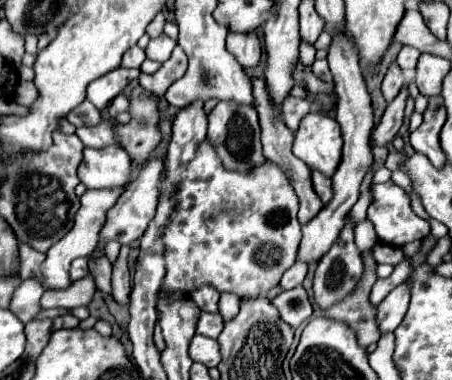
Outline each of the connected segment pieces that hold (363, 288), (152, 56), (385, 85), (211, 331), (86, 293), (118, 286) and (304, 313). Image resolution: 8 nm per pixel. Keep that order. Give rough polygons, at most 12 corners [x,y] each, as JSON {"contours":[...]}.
{"contours":[[[372,250],[362,252],[366,276],[358,292],[328,308],[326,316],[346,320],[358,342],[380,340],[376,306],[368,300],[376,276]],[[162,34],[145,49],[147,59],[164,63],[176,40]],[[396,62],[390,64],[382,94],[386,102],[398,96],[406,76]],[[202,312],[198,334],[218,338],[224,328],[220,314]],[[86,276],[66,290],[46,290],[40,308],[88,306],[96,292]],[[122,246],[112,264],[112,296],[128,304],[130,294],[128,252]],[[302,286],[278,294],[272,304],[280,318],[298,328],[312,316]]]}

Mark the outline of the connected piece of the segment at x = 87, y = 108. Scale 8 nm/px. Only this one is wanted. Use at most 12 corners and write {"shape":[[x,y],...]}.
{"shape":[[88,100],[66,114],[78,126],[96,126],[102,116]]}

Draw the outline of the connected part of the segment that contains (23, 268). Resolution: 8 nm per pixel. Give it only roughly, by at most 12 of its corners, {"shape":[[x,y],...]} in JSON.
{"shape":[[18,244],[20,278],[42,280],[40,264],[44,254]]}

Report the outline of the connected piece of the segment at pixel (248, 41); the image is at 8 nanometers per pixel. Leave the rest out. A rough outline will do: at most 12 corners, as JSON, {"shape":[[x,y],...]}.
{"shape":[[256,32],[228,34],[228,50],[242,66],[256,68],[262,46]]}

